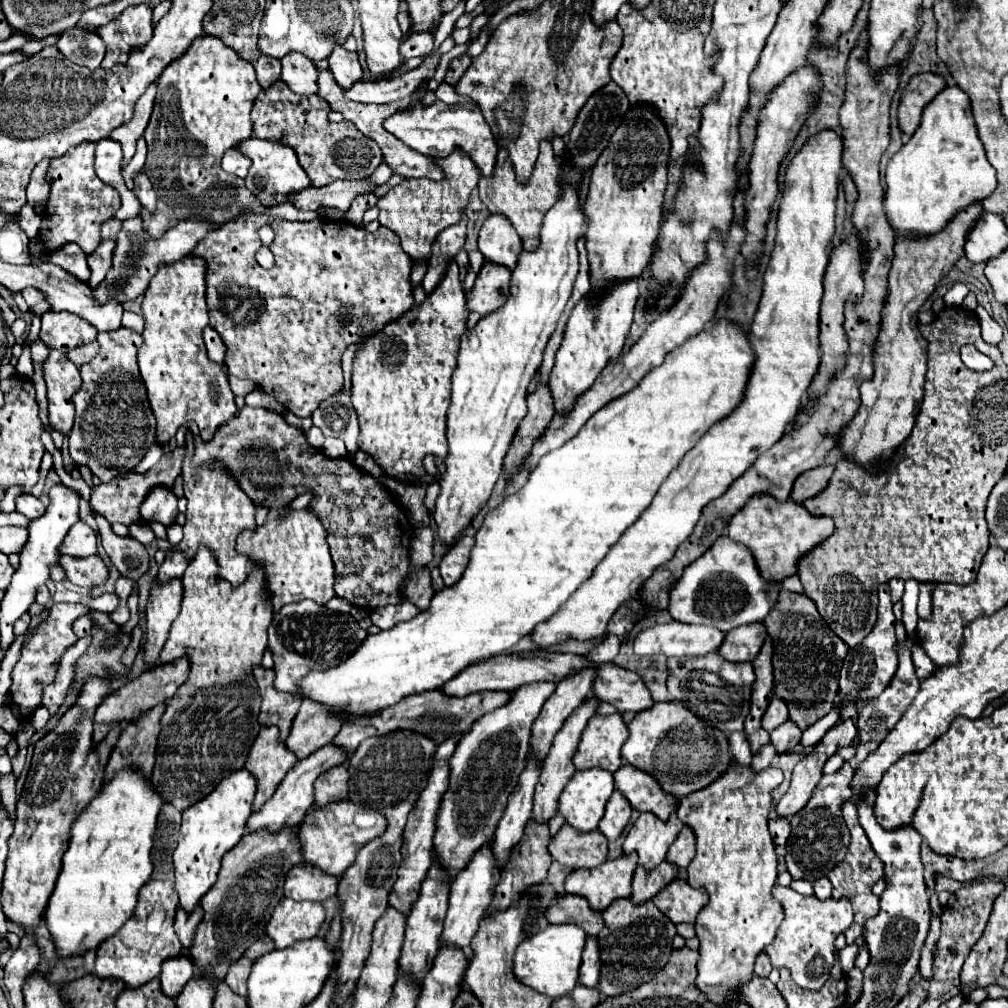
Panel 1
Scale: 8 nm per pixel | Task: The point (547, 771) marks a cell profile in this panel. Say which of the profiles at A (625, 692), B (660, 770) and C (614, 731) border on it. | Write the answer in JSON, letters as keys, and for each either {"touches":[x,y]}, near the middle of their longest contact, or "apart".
{"A":{"touches":[597,697]},"B":"apart","C":{"touches":[579,742]}}

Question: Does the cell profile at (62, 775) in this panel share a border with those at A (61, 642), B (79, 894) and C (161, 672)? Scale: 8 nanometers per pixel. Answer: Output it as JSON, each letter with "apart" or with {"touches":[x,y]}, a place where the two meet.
{"A":"apart","B":{"touches":[67,844]},"C":{"touches":[92,721]}}

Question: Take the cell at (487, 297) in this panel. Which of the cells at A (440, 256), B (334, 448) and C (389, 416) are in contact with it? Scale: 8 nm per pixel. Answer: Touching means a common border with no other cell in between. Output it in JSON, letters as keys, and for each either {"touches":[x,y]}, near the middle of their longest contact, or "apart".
{"A":"apart","B":"apart","C":{"touches":[466,303]}}

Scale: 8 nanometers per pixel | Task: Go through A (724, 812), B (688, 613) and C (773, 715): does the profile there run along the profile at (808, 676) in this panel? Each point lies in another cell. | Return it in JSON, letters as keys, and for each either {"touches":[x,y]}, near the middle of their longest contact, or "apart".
{"A":"apart","B":{"touches":[774,604]},"C":{"touches":[787,704]}}

